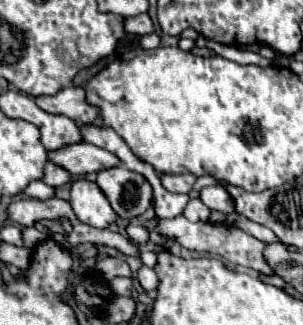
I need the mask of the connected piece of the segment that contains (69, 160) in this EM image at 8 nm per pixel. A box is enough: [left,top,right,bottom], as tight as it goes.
[47,140,121,176]

